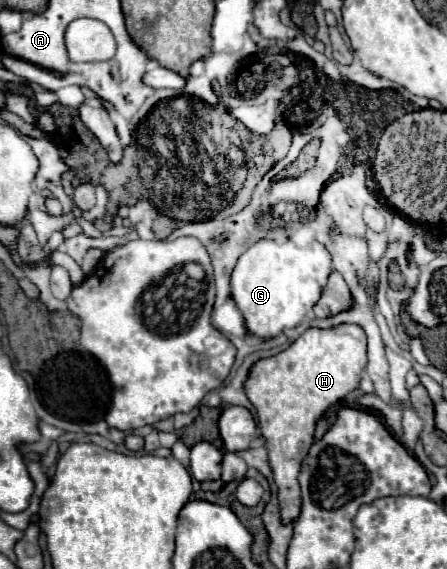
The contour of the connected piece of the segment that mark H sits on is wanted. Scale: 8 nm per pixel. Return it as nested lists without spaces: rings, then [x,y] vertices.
[[[340,324],[306,330],[288,350],[256,362],[250,370],[246,396],[258,412],[258,428],[268,444],[284,522],[292,522],[300,512],[298,472],[312,446],[316,422],[328,412],[328,408],[360,386],[360,374],[366,364],[366,334],[362,326]]]

